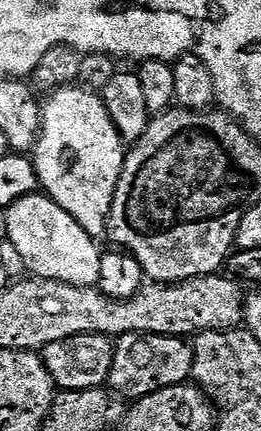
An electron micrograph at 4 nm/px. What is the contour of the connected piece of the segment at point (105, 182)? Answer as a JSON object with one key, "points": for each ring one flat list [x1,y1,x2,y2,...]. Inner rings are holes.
{"points":[[63,87,42,106,43,132,40,144,33,154,35,170,39,183,46,196,50,197,65,210,90,237,106,238,109,233,111,215,117,204,115,192,119,189,119,180,123,177,123,136,117,131,113,119,107,110,106,100,87,89,80,87]]}

